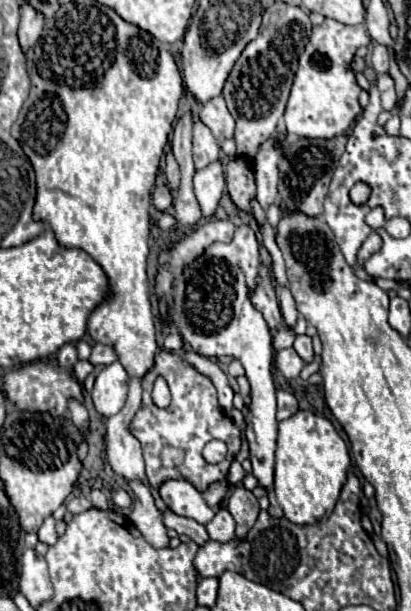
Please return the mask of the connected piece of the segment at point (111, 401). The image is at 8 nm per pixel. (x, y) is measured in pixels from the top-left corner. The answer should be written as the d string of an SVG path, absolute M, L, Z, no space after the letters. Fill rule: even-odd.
M114 361L112 365L104 367L102 373L96 377L90 395L96 411L102 413L104 417L112 417L126 403L126 393L128 393L128 375L124 367L118 361Z

